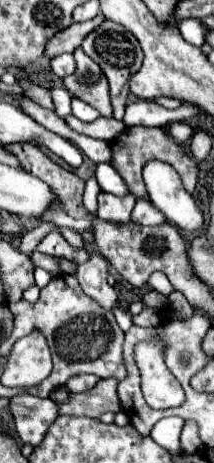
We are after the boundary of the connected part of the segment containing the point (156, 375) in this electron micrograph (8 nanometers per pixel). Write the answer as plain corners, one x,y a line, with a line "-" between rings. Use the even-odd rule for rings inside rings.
159,341
139,343
135,347
137,367
141,369
141,389
153,409
177,407
185,401
179,381
163,363
163,345

